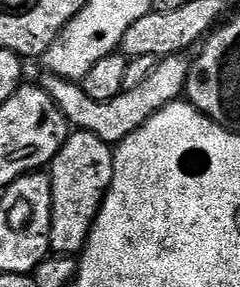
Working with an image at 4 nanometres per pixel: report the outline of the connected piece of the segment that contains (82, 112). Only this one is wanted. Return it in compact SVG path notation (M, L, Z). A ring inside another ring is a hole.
M183 56L156 61L155 70L149 72L149 76L138 88L113 96L113 100L108 102L98 102L90 96L85 96L82 85L75 80L47 76L44 77L45 80L42 79L41 85L75 130L95 134L108 144L118 144L124 142L133 132L137 132L141 124L145 124L154 114L165 109L170 102L180 101L187 88L188 69L188 59Z

